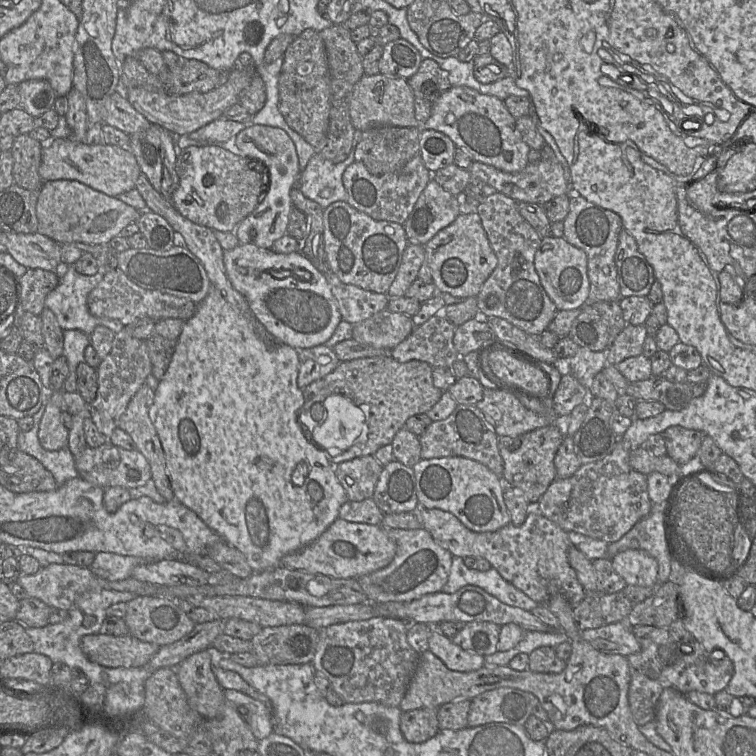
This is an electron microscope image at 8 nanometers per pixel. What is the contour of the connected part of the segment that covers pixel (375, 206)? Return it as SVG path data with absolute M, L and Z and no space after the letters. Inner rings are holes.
M419 154L410 159L400 170L382 176L372 175L363 163L354 161L344 171L343 185L347 191L347 203L374 220L403 225L412 212L420 194L432 179Z

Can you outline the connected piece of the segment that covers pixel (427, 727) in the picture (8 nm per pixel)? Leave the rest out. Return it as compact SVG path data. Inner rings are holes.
M420 708L403 712L400 729L404 738L411 743L422 743L439 731L438 708Z

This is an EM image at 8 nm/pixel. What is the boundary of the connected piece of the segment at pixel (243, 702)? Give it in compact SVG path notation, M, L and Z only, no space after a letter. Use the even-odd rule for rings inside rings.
M234 689L224 690L224 696L236 707L258 741L274 732L272 711L264 703Z

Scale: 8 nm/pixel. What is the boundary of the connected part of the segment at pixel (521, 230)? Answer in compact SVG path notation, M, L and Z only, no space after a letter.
M500 192L484 197L477 214L497 257L497 266L476 296L480 316L502 318L530 335L548 330L558 309L541 285L534 265L541 237L521 216L516 201Z

